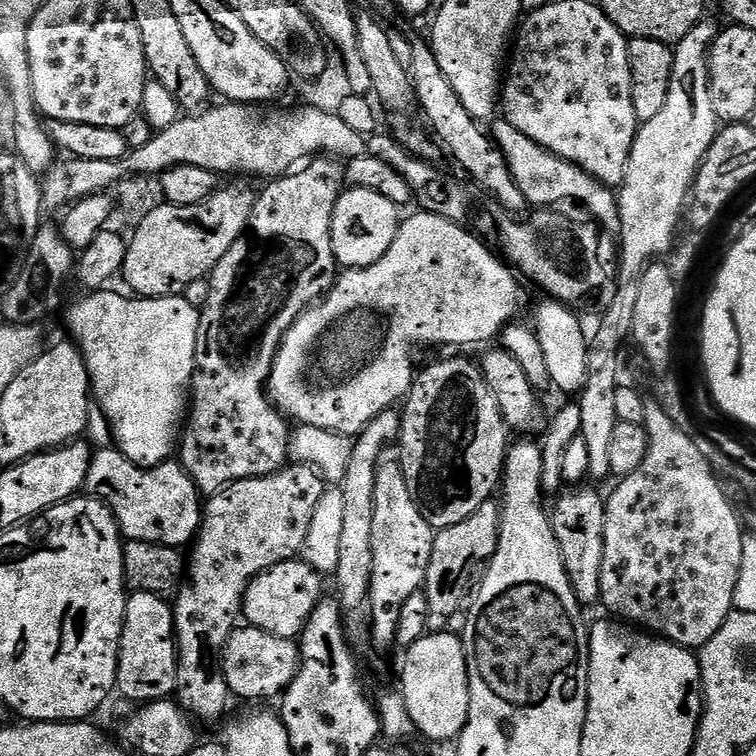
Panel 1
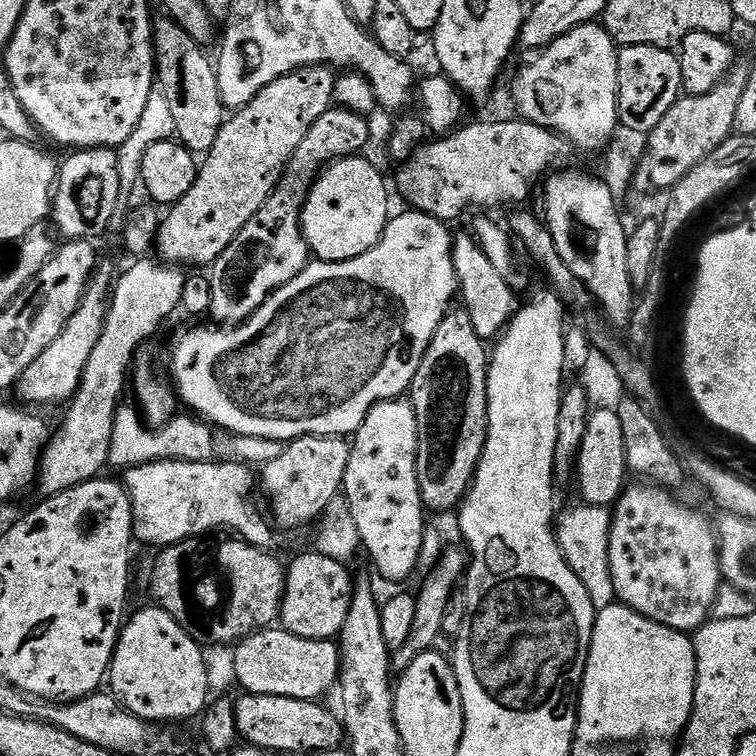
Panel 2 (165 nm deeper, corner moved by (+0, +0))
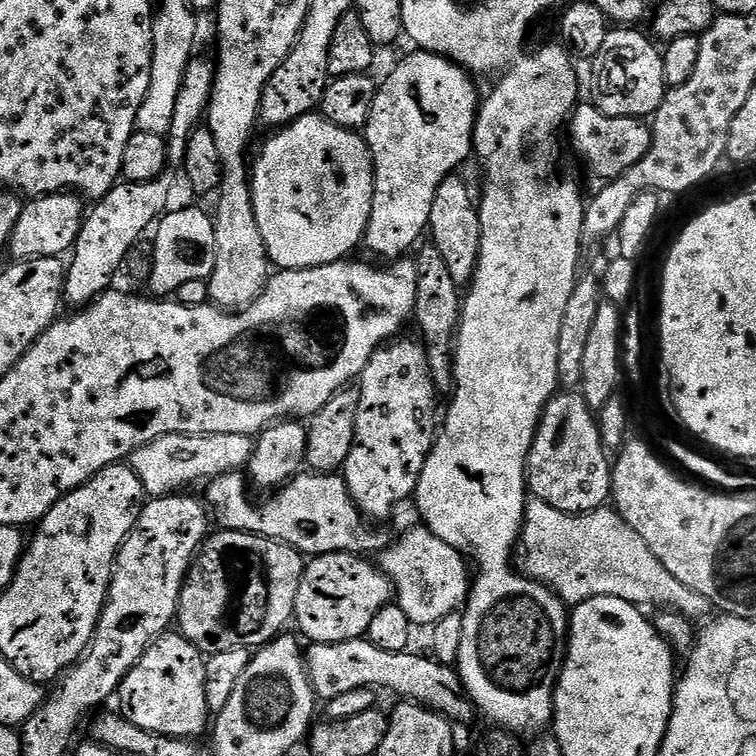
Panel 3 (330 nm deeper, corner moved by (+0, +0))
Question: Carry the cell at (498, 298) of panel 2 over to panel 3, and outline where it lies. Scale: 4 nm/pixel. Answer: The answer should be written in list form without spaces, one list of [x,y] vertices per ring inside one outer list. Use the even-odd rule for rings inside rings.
[[[460,174],[447,176],[442,186],[438,186],[438,194],[434,196],[434,210],[430,210],[428,232],[432,236],[431,243],[438,250],[438,254],[442,254],[450,269],[454,282],[461,286],[471,284],[476,267],[480,264],[482,226],[477,201],[472,201],[472,192]]]

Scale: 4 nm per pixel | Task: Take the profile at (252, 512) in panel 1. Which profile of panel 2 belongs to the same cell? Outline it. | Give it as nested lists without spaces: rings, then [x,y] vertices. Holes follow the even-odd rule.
[[[303,436],[291,441],[278,458],[263,465],[261,472],[264,473],[258,476],[262,492],[264,488],[265,494],[272,499],[271,519],[281,529],[304,528],[319,521],[330,502],[341,495],[351,453],[349,441],[342,436]]]

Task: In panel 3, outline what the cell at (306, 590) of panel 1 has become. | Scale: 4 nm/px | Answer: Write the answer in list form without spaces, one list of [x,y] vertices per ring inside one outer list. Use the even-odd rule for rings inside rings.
[[[331,552],[325,556],[311,557],[305,563],[294,617],[295,627],[300,627],[299,635],[305,641],[337,644],[359,640],[367,633],[374,614],[385,608],[394,596],[388,575],[368,560],[371,559],[354,552]]]

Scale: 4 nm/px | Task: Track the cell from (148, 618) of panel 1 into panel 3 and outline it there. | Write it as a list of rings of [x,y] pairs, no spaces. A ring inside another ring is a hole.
[[[179,634],[158,637],[148,645],[142,658],[120,684],[118,701],[128,708],[127,719],[132,720],[134,726],[142,726],[142,730],[154,734],[200,738],[204,727],[206,732],[210,724],[204,685],[205,663],[205,657],[186,637]]]

